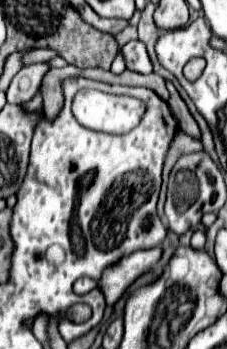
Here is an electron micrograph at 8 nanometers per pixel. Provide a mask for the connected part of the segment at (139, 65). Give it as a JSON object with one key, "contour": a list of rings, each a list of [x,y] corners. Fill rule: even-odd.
{"contour":[[[145,45],[143,47],[137,47],[139,51],[139,55],[127,55],[127,57],[137,57],[139,61],[127,61],[127,69],[131,69],[131,71],[137,71],[137,73],[153,73],[153,63],[151,63],[151,59],[149,59],[149,55],[147,55],[147,49],[145,49]]]}

